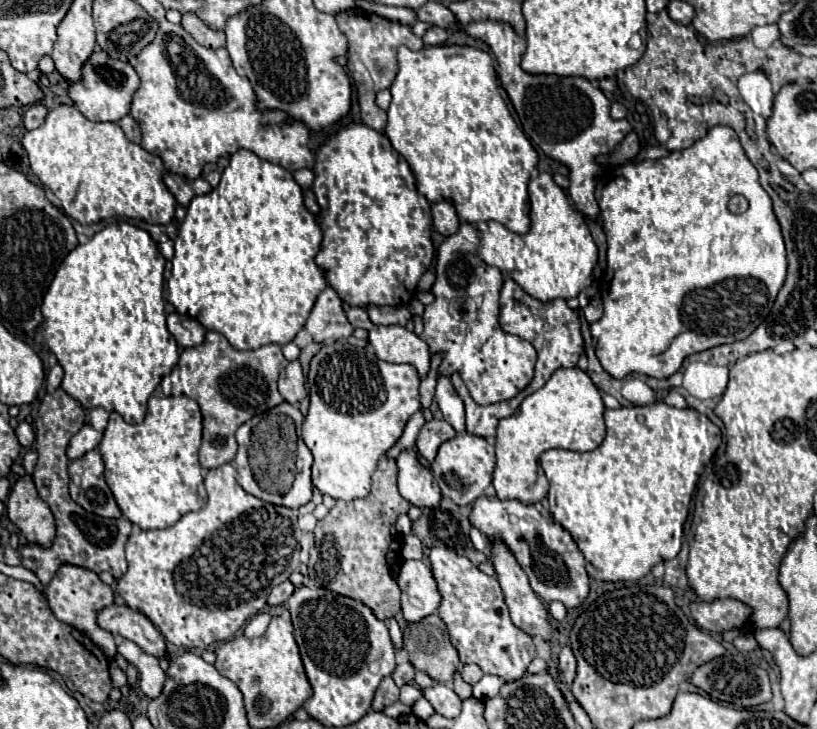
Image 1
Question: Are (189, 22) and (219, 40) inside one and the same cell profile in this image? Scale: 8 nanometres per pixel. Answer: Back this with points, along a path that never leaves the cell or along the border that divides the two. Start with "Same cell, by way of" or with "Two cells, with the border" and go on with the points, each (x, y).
Same cell, by way of (202, 39)

